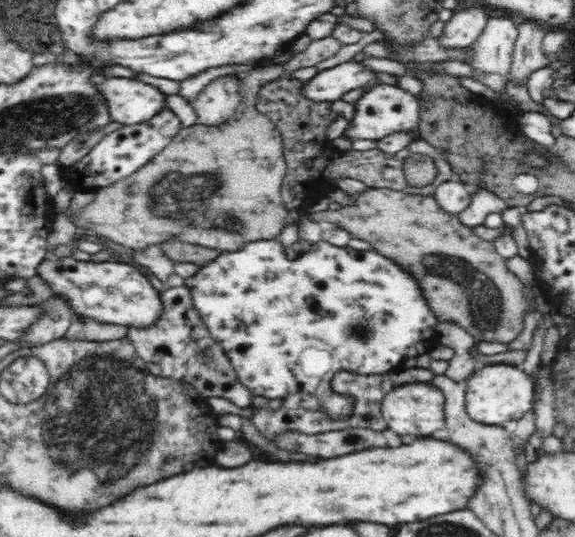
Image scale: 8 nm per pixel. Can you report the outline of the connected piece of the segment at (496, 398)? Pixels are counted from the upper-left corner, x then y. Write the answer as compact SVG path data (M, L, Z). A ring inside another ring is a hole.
M492 364L476 371L466 381L466 411L476 423L484 426L502 426L505 422L518 421L533 409L535 383L532 376L516 368L514 364Z

